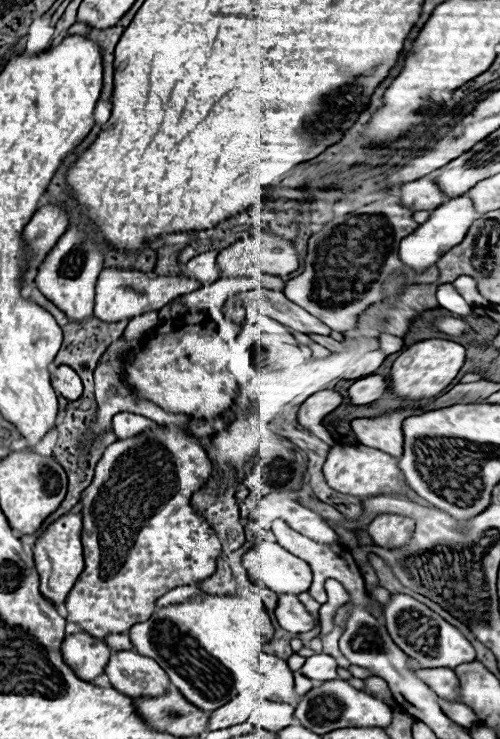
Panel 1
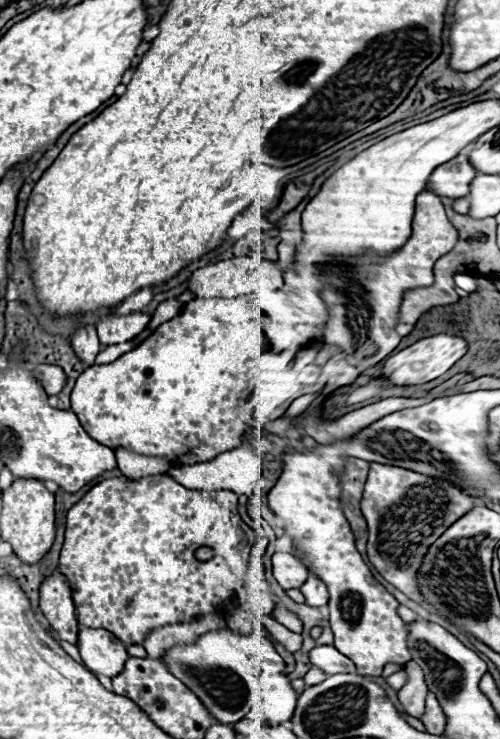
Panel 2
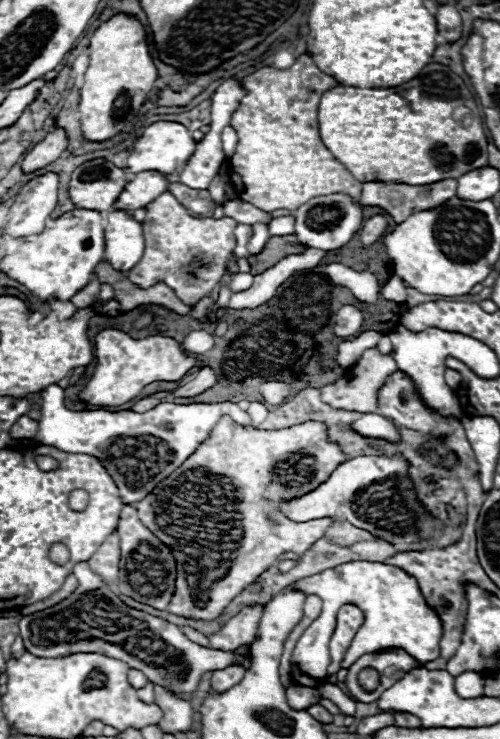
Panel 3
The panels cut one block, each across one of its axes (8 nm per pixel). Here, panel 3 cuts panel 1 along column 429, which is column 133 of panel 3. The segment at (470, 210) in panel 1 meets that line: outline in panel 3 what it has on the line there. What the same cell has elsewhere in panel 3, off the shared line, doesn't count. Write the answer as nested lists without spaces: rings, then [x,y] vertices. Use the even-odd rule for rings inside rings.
[[[110,210],[106,214],[104,228],[104,262],[110,262],[114,270],[132,270],[144,254],[142,224],[136,222],[128,212]]]

